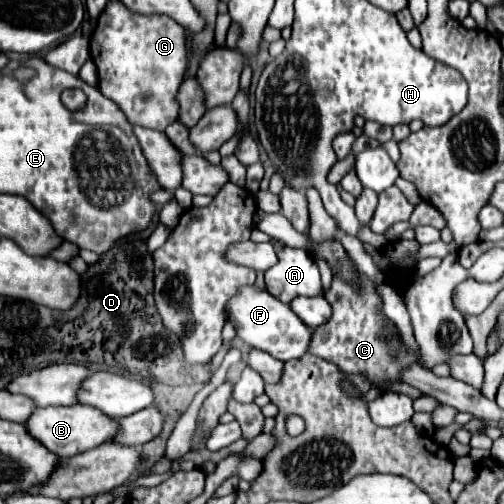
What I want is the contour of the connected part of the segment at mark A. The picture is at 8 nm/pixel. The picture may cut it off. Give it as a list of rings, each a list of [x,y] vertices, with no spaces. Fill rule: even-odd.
[[[278,248],[278,262],[266,270],[266,290],[288,304],[296,296],[322,294],[320,272],[312,256],[300,248]]]

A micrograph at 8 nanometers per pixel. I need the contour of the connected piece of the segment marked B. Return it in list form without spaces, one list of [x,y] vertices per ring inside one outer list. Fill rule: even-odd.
[[[74,404],[74,406],[58,406],[58,408],[36,408],[32,416],[24,422],[24,428],[32,438],[44,444],[52,454],[60,458],[70,458],[74,454],[82,454],[82,450],[92,450],[94,446],[104,444],[116,434],[116,418],[106,418],[98,408]]]

